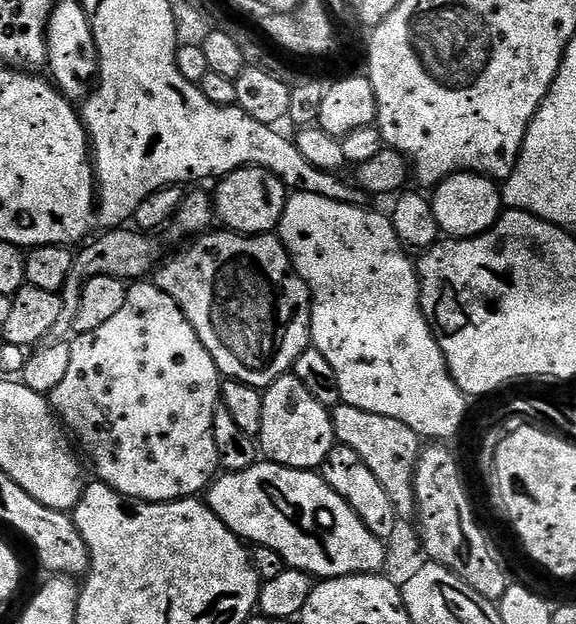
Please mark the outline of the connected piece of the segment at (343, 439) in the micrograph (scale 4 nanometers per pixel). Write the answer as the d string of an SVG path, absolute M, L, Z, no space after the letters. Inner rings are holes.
M339 405L332 407L333 432L336 441L342 446L359 452L359 456L371 468L375 480L383 484L391 504L397 506L402 519L414 517L417 508L417 495L413 487L413 477L417 475L417 460L423 449L423 439L407 424L391 420L391 416L375 416L375 412L363 412L363 408Z

